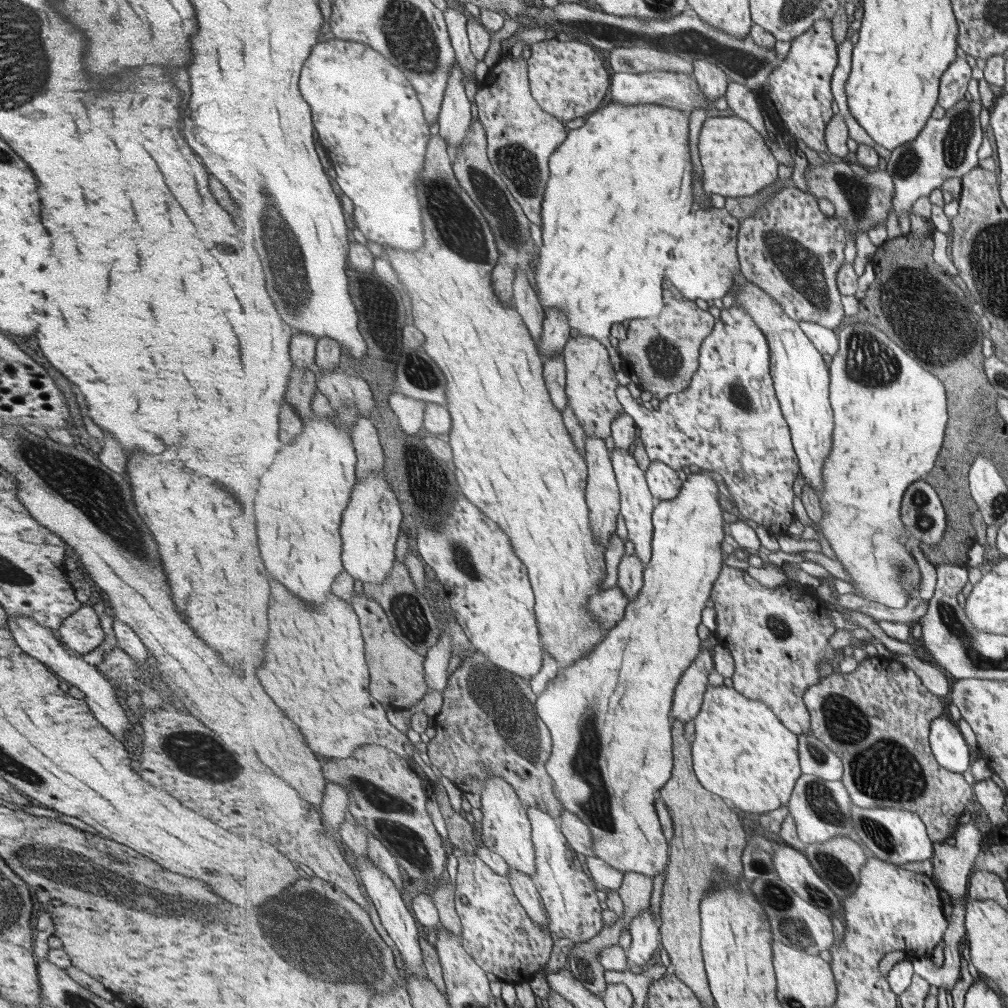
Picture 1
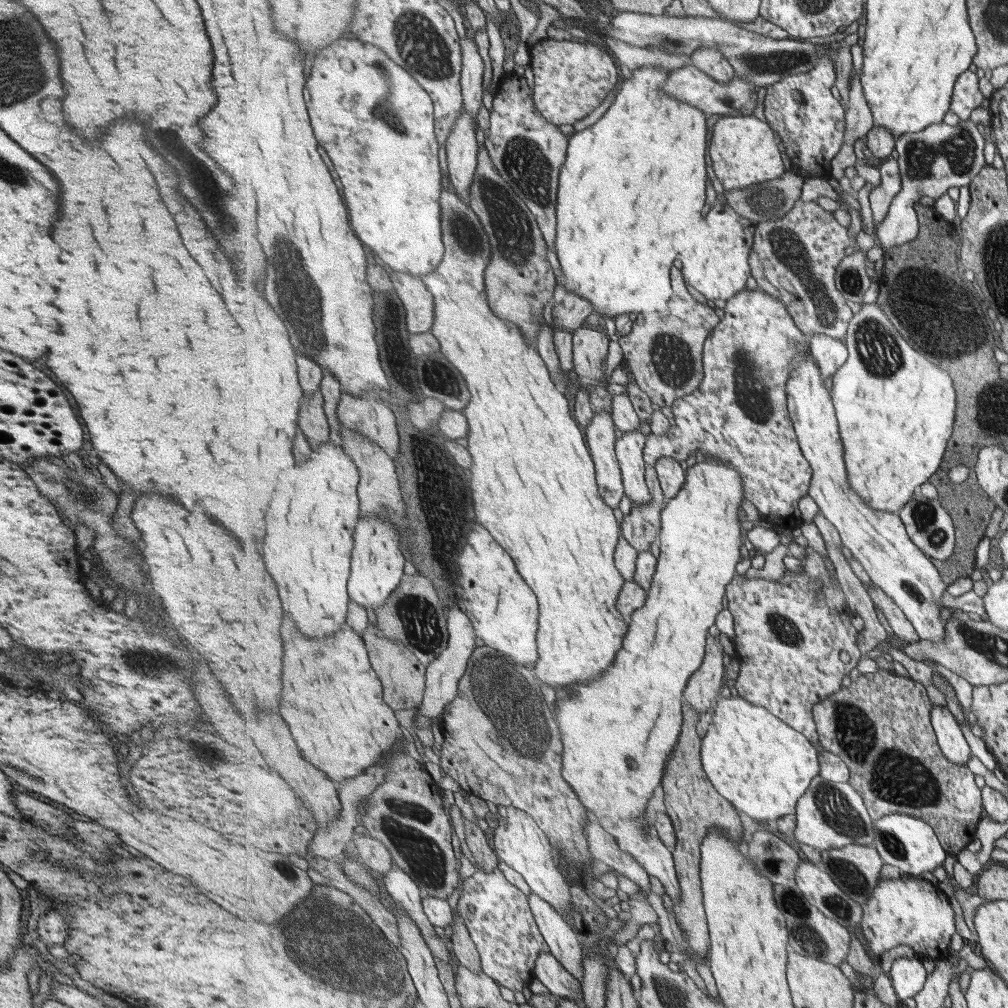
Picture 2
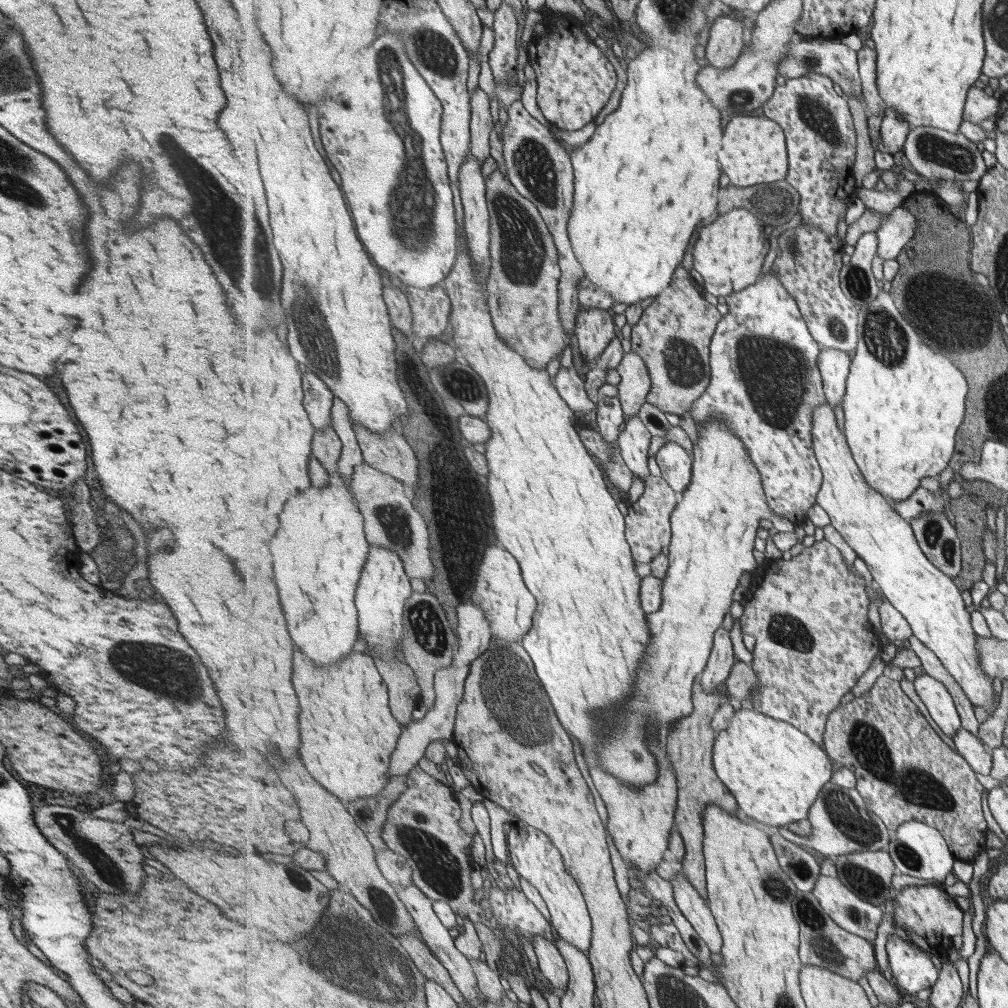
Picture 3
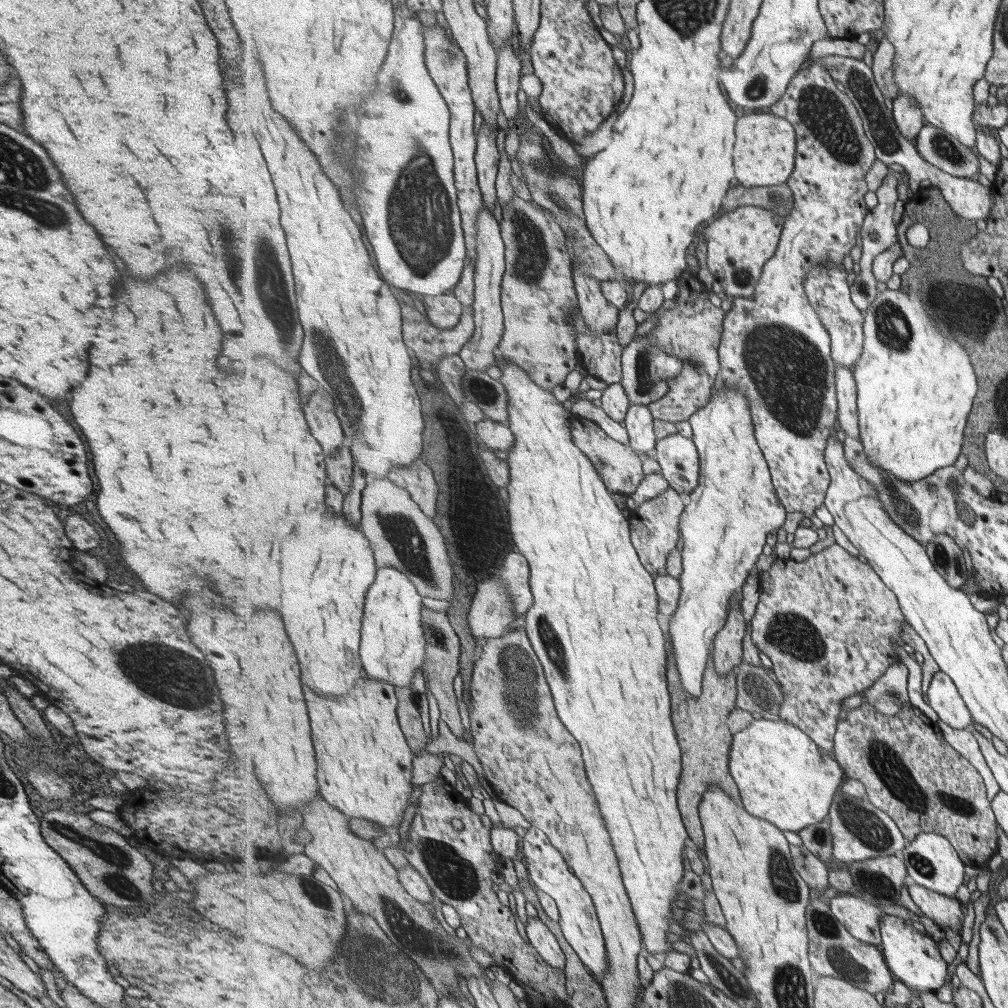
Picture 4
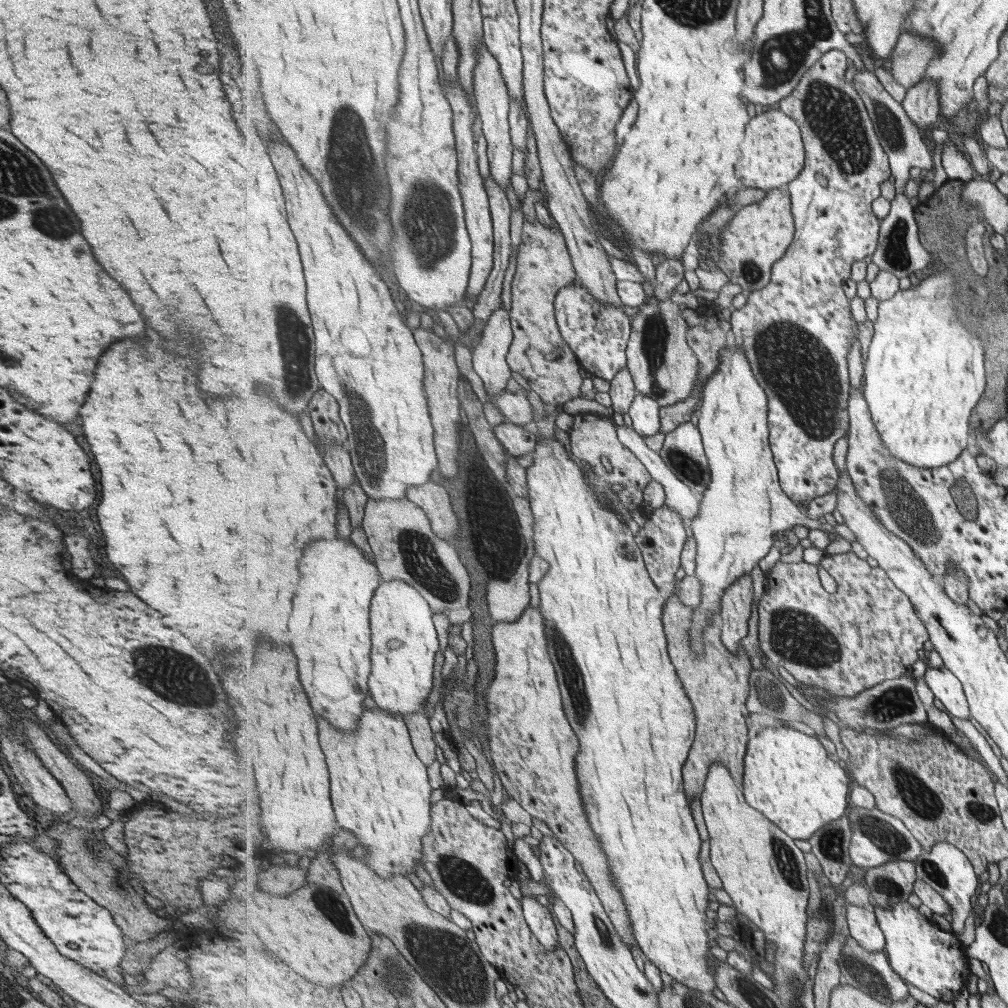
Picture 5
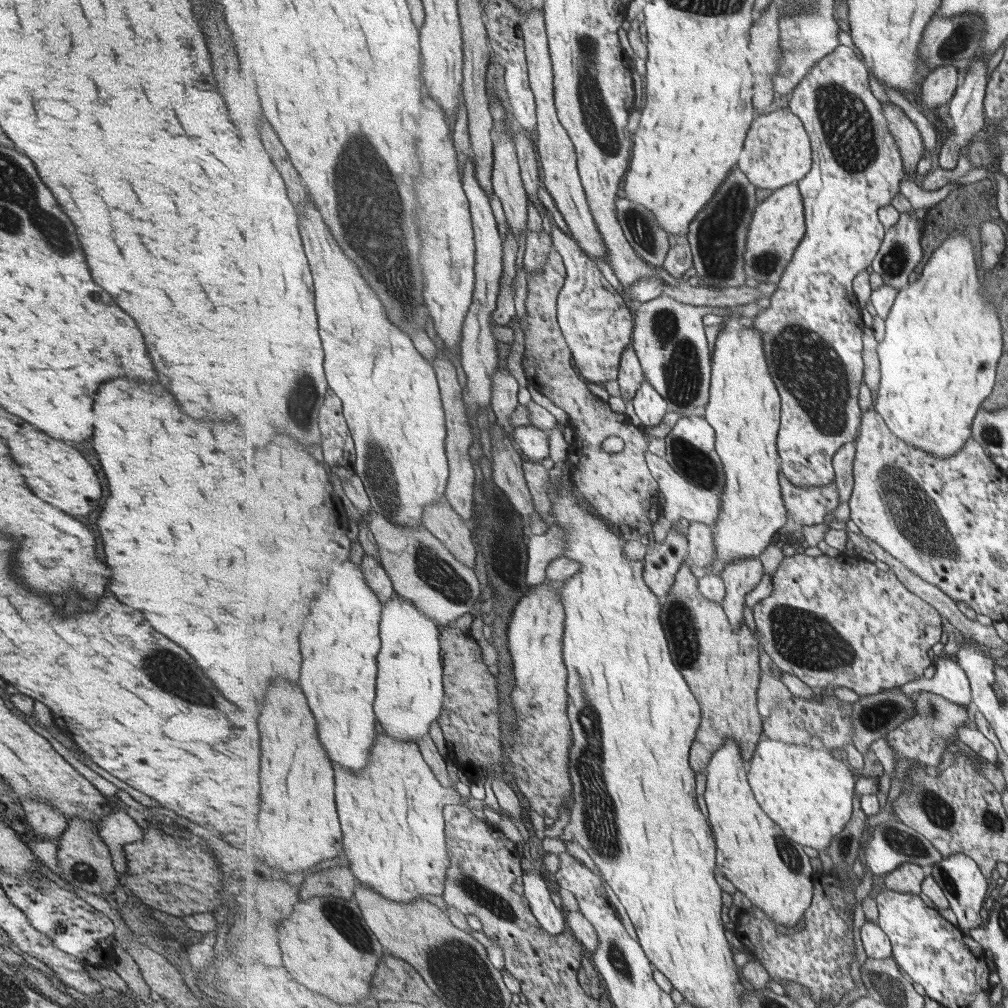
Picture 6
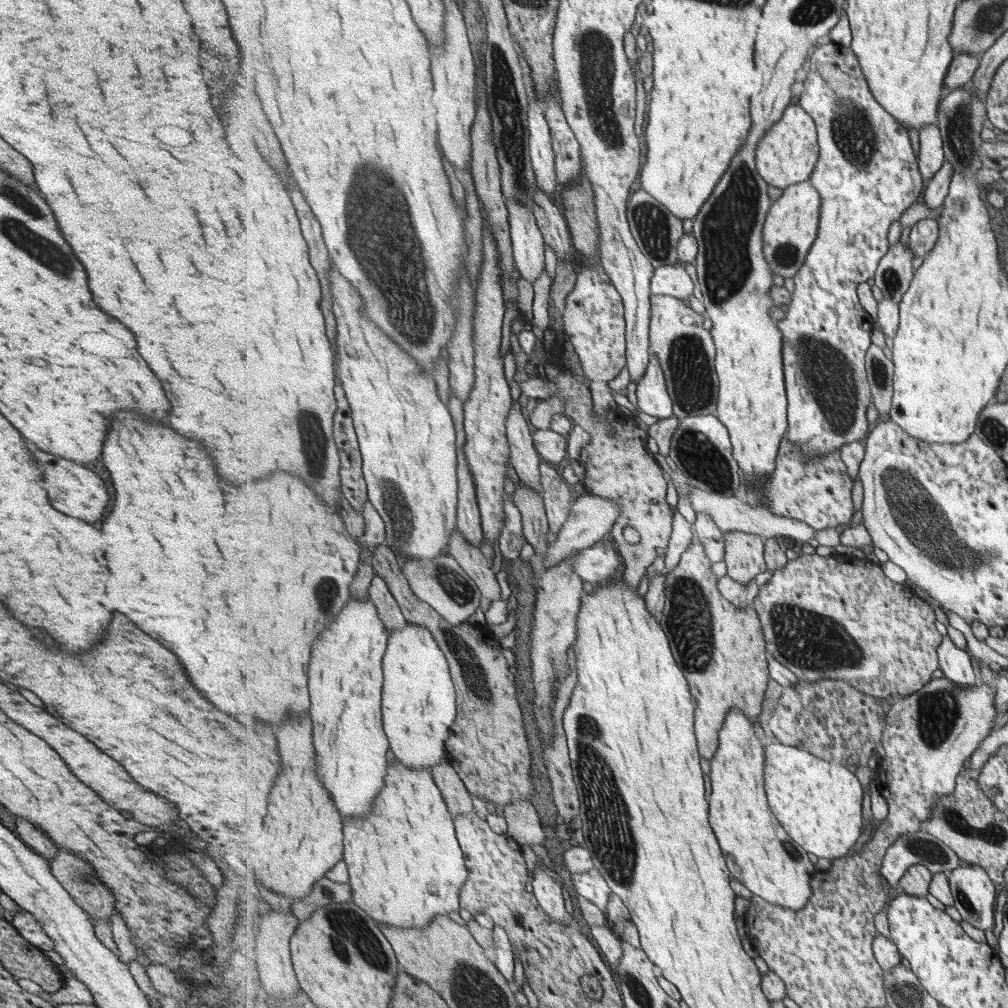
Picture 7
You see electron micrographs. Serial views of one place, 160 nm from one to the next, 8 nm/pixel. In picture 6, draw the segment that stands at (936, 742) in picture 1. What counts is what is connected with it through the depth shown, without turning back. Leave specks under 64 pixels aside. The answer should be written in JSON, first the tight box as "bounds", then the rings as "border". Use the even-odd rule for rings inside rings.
{"bounds":[899,655,973,706],"border":[[[939,655],[935,661],[933,677],[917,678],[905,686],[900,686],[899,691],[909,697],[915,697],[920,691],[934,692],[961,706],[967,706],[973,700],[970,678],[955,656]]]}

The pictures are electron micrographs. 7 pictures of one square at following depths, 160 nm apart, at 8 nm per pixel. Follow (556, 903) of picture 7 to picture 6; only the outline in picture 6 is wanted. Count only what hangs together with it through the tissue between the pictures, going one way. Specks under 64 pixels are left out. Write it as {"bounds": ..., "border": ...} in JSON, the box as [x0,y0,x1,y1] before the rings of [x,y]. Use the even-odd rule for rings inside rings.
{"bounds":[524,870,569,936],"border":[[[531,870],[524,874],[524,896],[529,899],[531,910],[547,934],[555,936],[569,930],[566,911],[553,902],[552,886],[540,870]]]}

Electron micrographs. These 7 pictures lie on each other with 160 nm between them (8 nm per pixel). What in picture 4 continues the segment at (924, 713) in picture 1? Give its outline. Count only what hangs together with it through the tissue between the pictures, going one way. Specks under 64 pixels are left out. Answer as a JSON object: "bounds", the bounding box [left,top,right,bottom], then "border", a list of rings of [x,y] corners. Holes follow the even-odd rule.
{"bounds":[831,702,1000,870],"border":[[[870,702],[851,709],[845,719],[838,722],[831,753],[848,778],[863,782],[868,792],[867,798],[895,820],[908,842],[915,841],[925,830],[942,834],[949,839],[967,866],[981,870],[988,866],[993,855],[998,854],[1000,824],[993,802],[987,798],[983,775],[946,740],[937,725],[919,708],[906,704],[897,716],[881,714]]]}

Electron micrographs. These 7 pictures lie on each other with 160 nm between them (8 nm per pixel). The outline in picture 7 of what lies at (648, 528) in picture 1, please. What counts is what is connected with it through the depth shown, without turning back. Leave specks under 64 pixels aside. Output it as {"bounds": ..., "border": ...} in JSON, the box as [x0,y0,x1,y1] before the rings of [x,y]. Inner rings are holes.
{"bounds":[636,355,674,419],"border":[[[650,355],[648,370],[636,387],[639,409],[659,419],[668,419],[674,415],[674,406],[667,390],[667,380],[663,366],[657,355]]]}

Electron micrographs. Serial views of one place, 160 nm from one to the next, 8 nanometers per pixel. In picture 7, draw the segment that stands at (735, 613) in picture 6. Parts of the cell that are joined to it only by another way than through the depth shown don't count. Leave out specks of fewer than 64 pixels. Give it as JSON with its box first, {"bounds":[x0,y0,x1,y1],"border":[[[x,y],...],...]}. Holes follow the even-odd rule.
{"bounds":[724,531,767,585],"border":[[[743,531],[724,533],[726,537],[727,574],[746,585],[767,570],[764,537]]]}

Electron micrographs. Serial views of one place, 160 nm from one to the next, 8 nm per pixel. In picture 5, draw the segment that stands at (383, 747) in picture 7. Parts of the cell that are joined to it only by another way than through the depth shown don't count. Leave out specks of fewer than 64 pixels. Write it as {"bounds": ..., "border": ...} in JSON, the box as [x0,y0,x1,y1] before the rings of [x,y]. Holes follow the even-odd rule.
{"bounds":[291,538,382,732],"border":[[[344,538],[309,546],[303,556],[303,574],[295,614],[291,614],[291,640],[299,658],[303,686],[307,686],[319,716],[327,718],[339,731],[352,732],[360,725],[364,705],[371,699],[371,605],[382,579],[373,560]]]}

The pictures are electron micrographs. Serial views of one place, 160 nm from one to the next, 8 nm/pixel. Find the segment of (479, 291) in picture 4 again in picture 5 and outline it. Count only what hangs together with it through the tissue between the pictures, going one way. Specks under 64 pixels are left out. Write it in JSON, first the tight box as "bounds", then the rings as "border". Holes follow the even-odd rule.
{"bounds":[471,308,513,395],"border":[[[503,308],[494,310],[481,338],[471,346],[472,366],[489,395],[501,395],[513,379],[513,371],[507,362],[513,341],[510,313]]]}

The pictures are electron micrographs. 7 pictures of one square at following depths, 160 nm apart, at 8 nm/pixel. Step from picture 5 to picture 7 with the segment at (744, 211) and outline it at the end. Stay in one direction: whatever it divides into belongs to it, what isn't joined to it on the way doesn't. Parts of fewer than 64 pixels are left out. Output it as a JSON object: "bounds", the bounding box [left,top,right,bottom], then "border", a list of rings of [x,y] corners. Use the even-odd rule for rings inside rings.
{"bounds":[763,181,822,278],"border":[[[805,181],[784,189],[782,197],[774,200],[764,224],[763,236],[766,257],[778,278],[793,277],[805,264],[814,242],[818,240],[820,220],[822,220],[822,194]]]}

